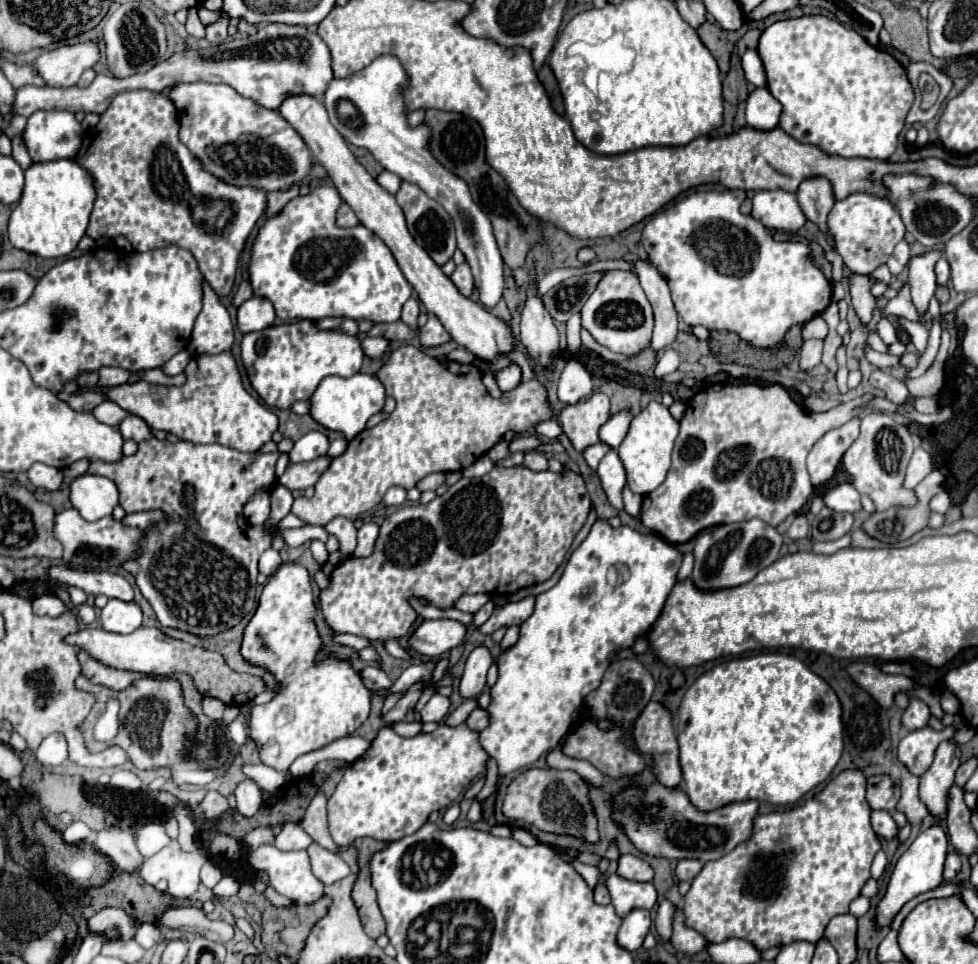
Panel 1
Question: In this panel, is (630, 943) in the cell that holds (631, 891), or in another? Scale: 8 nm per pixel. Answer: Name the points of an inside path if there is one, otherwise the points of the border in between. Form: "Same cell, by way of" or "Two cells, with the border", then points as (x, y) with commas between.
Two cells, with the border (622, 918), (626, 917), (629, 913), (631, 913), (631, 911), (634, 911), (635, 909), (644, 909), (652, 911)

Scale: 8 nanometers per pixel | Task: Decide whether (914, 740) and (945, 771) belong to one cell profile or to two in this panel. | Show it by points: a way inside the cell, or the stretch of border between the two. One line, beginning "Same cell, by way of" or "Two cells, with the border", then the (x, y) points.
Two cells, with the border (919, 777), (933, 763), (937, 747), (943, 741), (952, 740)

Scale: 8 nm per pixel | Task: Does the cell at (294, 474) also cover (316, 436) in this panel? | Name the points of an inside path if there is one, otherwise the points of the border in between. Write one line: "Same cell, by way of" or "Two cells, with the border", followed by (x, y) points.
Two cells, with the border (290, 464), (313, 461), (313, 459), (318, 459), (319, 457), (322, 457), (323, 455), (327, 454)

